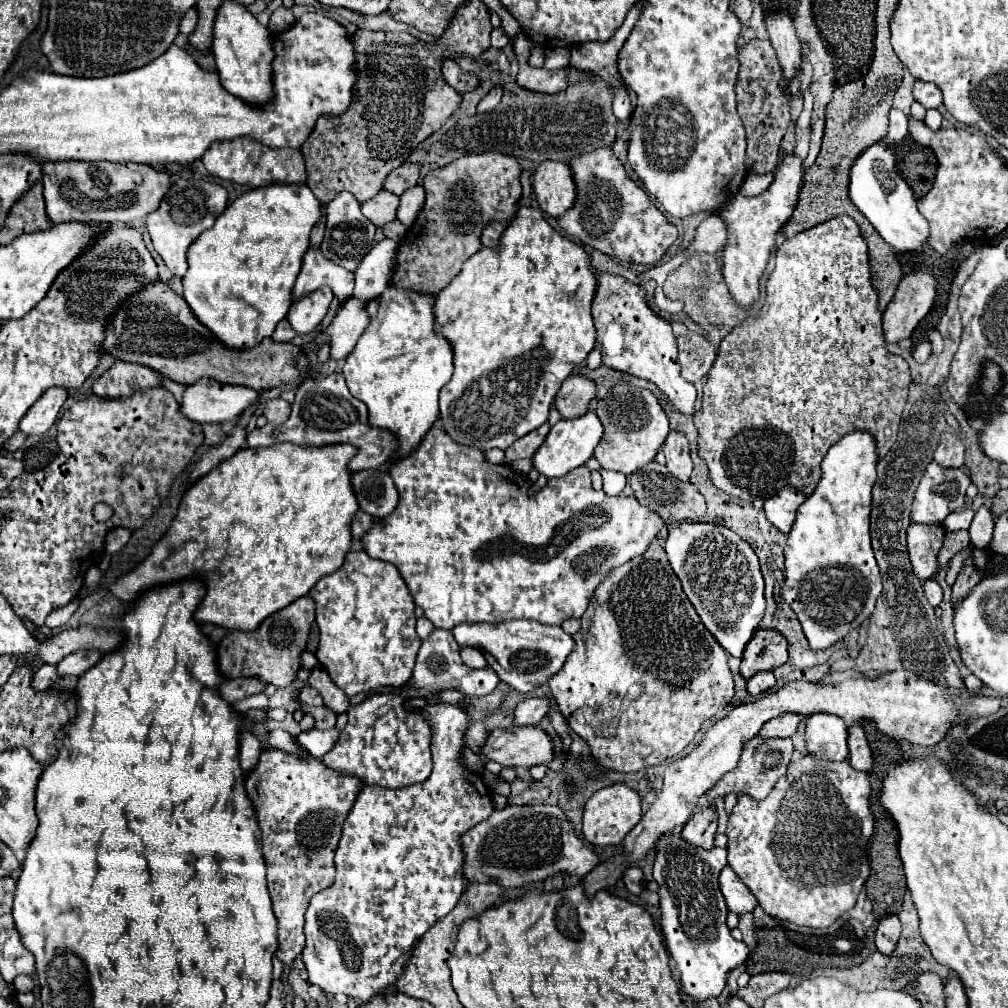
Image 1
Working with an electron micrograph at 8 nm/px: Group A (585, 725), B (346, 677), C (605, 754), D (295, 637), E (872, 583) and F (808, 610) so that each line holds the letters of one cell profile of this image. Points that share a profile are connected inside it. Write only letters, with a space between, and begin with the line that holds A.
A C
B
D
E F

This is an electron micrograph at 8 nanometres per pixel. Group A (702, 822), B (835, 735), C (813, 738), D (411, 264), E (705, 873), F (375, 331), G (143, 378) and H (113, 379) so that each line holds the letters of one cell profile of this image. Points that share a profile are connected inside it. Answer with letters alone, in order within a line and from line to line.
A
B C
D
E
F
G H

